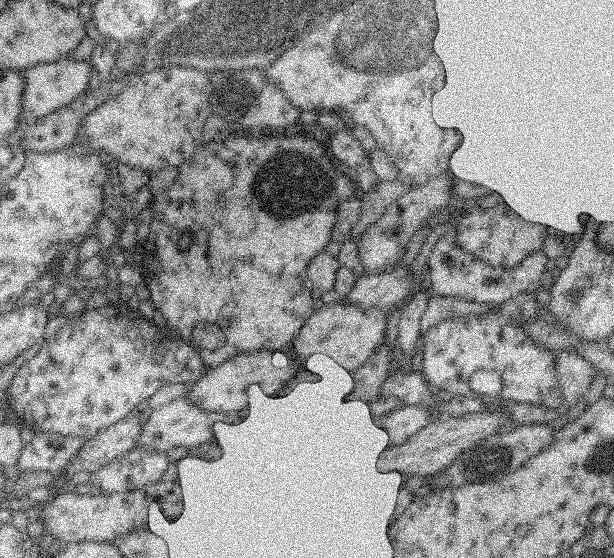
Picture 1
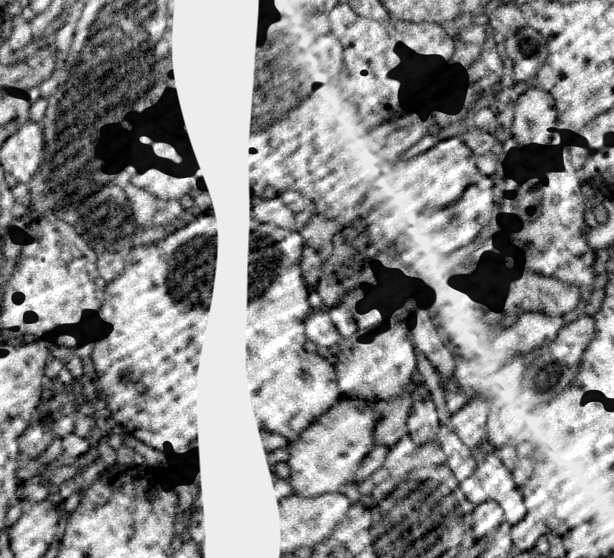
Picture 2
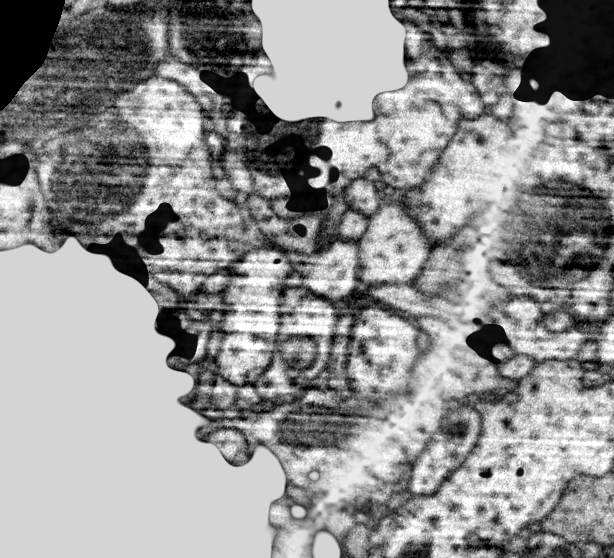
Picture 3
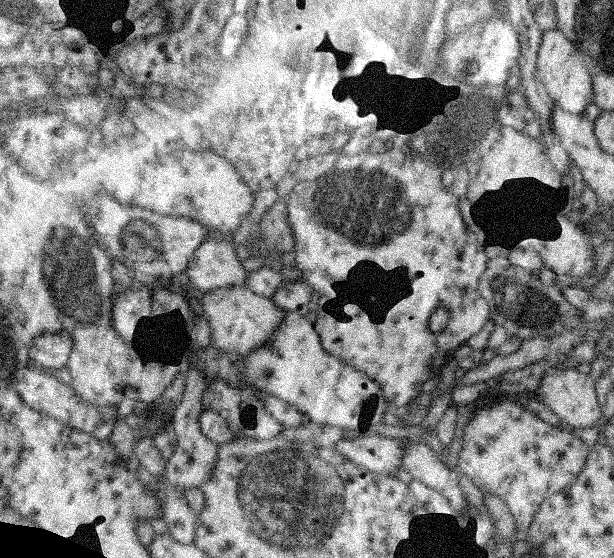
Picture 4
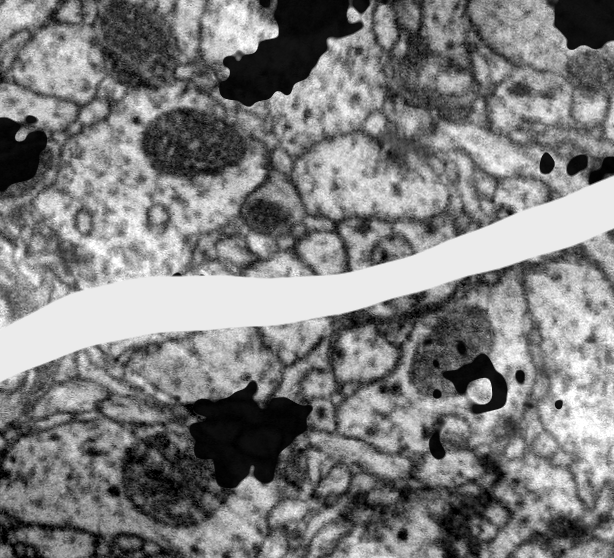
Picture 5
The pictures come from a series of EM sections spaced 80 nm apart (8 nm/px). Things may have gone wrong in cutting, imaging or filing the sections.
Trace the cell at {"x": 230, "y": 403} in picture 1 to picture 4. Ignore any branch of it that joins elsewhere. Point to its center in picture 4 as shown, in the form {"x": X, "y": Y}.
{"x": 290, "y": 366}

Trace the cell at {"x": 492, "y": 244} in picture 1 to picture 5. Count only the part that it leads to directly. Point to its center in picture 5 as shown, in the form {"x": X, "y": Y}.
{"x": 345, "y": 176}

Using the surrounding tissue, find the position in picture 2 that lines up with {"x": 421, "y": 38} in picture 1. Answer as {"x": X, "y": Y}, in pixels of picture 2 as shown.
{"x": 298, "y": 73}

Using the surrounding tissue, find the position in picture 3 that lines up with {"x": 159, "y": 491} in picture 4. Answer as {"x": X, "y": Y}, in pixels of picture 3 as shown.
{"x": 541, "y": 366}

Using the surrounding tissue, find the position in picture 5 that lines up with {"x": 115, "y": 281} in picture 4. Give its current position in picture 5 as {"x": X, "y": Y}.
{"x": 412, "y": 336}

